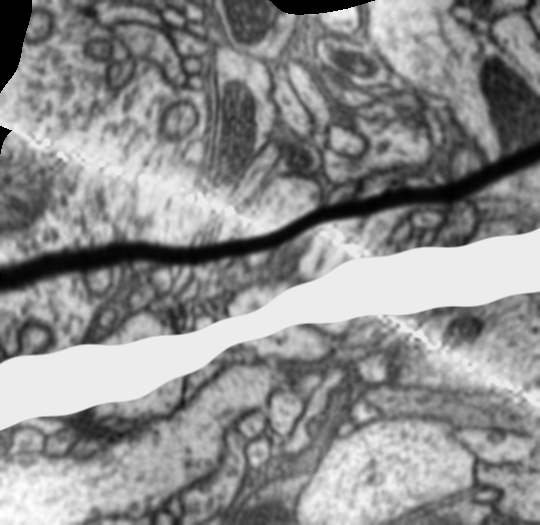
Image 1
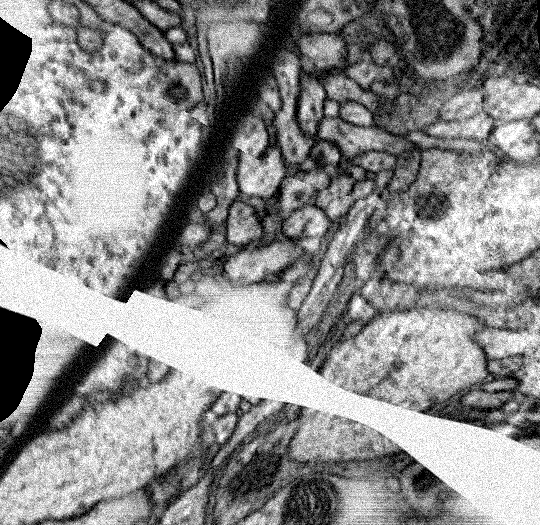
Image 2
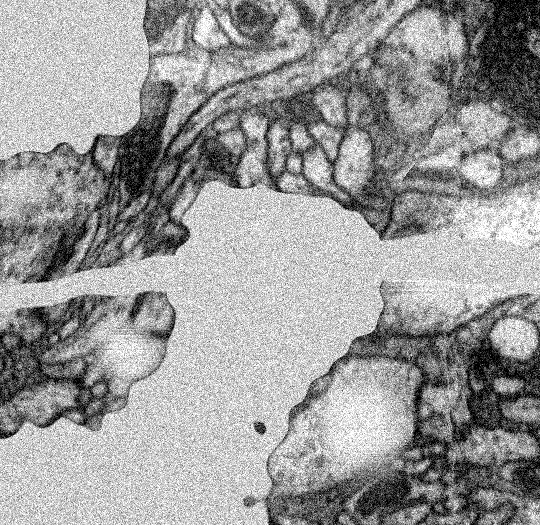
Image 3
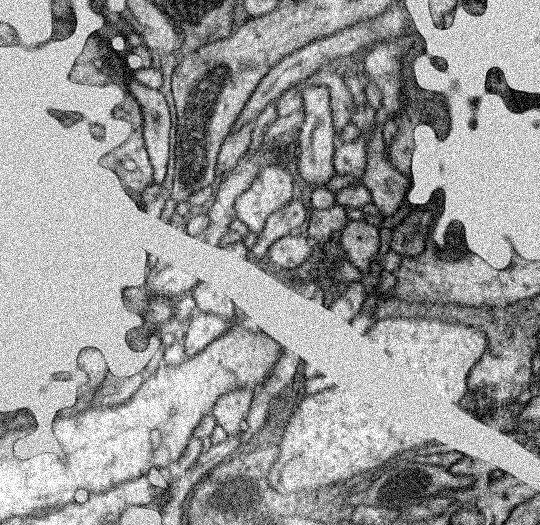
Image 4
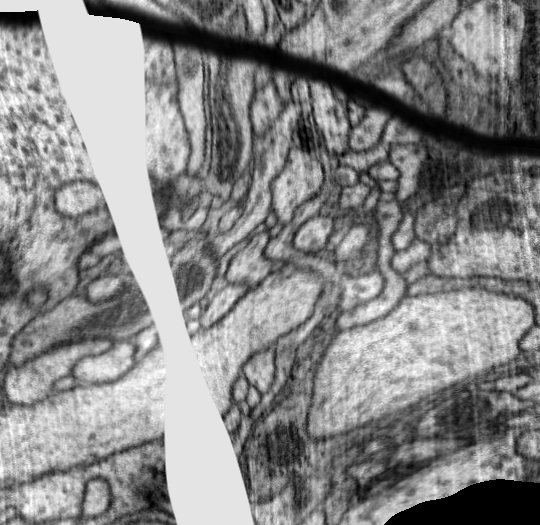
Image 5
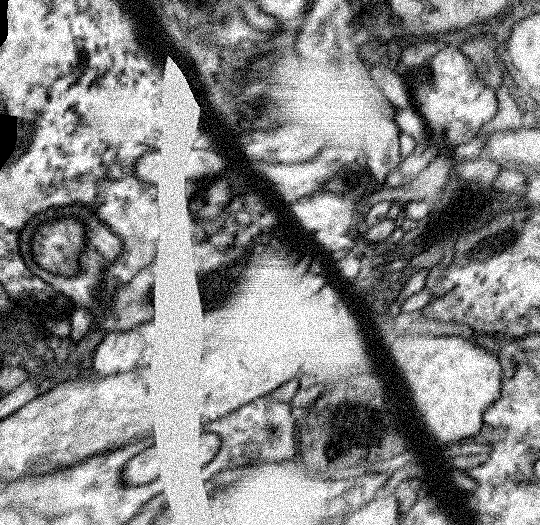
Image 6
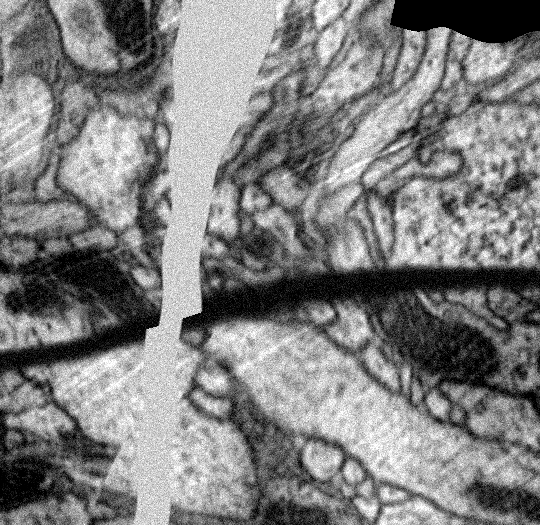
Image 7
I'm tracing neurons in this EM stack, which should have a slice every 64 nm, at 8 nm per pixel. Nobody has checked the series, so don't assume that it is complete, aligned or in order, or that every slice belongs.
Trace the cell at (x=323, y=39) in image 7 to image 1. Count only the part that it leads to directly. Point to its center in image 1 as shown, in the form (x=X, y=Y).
(x=302, y=78)

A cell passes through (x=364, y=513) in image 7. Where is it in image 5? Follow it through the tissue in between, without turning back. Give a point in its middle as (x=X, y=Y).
(x=287, y=346)

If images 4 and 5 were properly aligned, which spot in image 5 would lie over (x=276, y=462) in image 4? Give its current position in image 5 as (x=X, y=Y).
(x=302, y=416)

